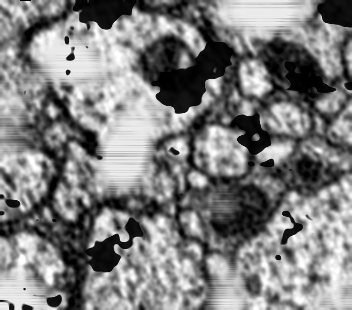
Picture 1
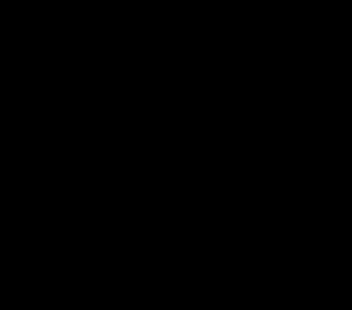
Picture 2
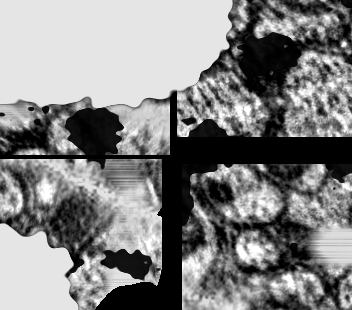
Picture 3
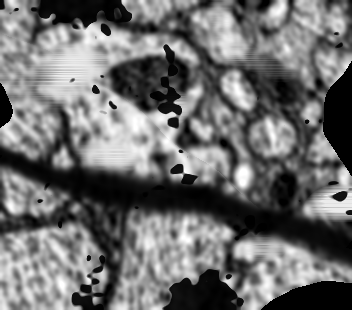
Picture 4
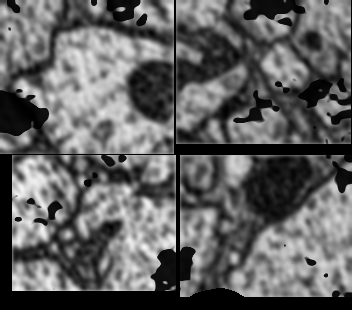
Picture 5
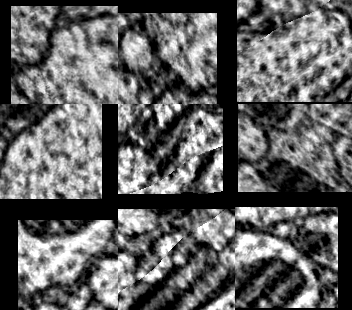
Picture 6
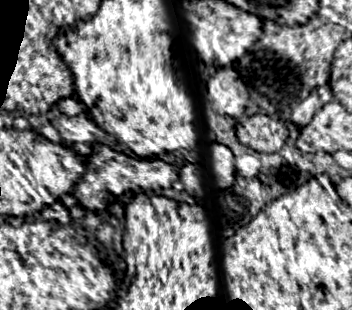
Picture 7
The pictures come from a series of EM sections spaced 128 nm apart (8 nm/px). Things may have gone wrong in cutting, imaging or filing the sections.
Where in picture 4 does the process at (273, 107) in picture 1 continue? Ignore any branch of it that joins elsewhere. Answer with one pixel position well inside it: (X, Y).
(273, 137)

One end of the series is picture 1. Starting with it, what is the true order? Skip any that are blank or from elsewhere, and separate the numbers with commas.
1, 7, 4, 3, 6, 5

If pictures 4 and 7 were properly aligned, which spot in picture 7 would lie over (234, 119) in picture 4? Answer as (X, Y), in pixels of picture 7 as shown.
(230, 128)

